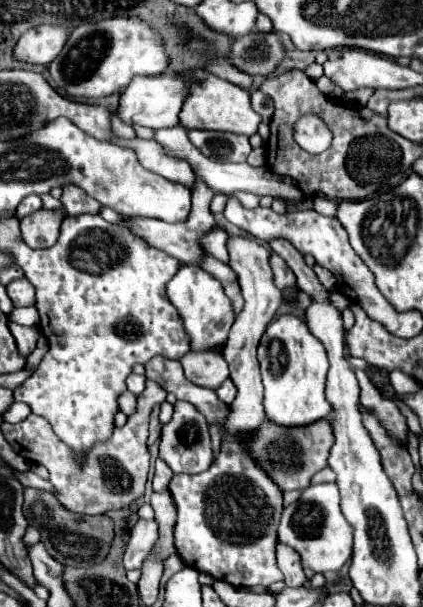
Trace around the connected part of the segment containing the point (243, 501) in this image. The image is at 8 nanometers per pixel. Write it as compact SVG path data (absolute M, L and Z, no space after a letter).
M247 237L229 239L229 265L237 273L245 305L237 315L223 357L237 387L237 397L223 423L225 439L211 469L199 475L173 475L169 491L177 503L175 547L181 561L215 579L225 579L237 587L271 585L283 579L275 559L277 527L283 513L283 491L251 457L247 441L267 421L263 409L263 385L257 361L257 345L267 325L273 321L283 295L275 289L269 265L269 249Z

